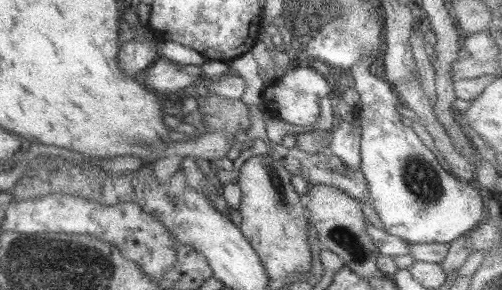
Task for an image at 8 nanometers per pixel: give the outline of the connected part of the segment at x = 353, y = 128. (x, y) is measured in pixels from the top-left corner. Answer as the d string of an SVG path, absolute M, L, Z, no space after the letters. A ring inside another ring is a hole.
M356 117L352 122L337 120L334 132L330 136L330 149L334 155L342 159L350 170L354 170L356 175L360 172L361 151L360 139L362 128L360 128L360 118Z

